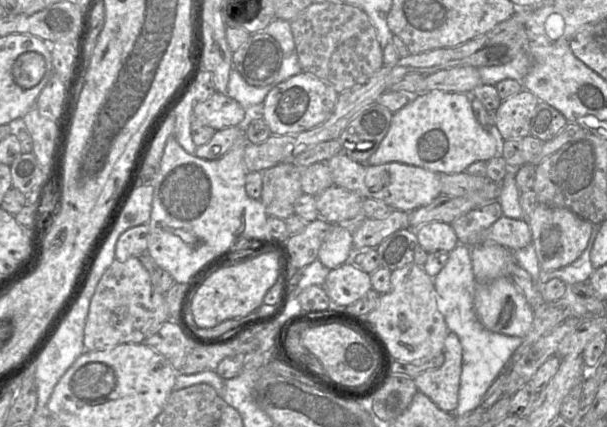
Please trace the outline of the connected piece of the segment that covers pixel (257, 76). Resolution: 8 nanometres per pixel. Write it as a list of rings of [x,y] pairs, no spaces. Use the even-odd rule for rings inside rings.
[[[265,32],[251,34],[249,40],[233,52],[233,67],[251,86],[271,84],[279,72],[285,54],[279,42]]]

